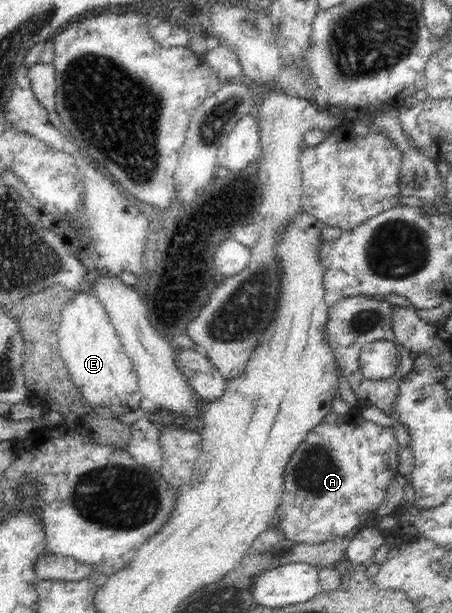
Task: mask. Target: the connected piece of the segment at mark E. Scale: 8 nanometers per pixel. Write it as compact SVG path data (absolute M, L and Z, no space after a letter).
M92 291L76 292L62 307L61 315L58 345L72 388L79 389L87 404L104 407L115 415L138 409L141 392L135 365L125 354L120 336L99 298Z

